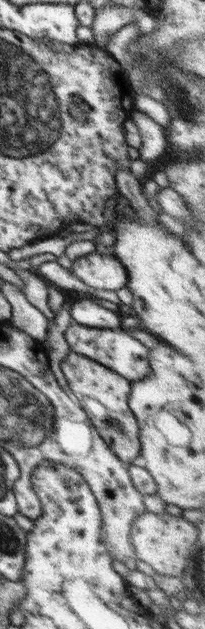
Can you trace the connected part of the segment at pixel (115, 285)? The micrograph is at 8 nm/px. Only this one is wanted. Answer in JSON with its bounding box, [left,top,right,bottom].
[72,252,128,291]

